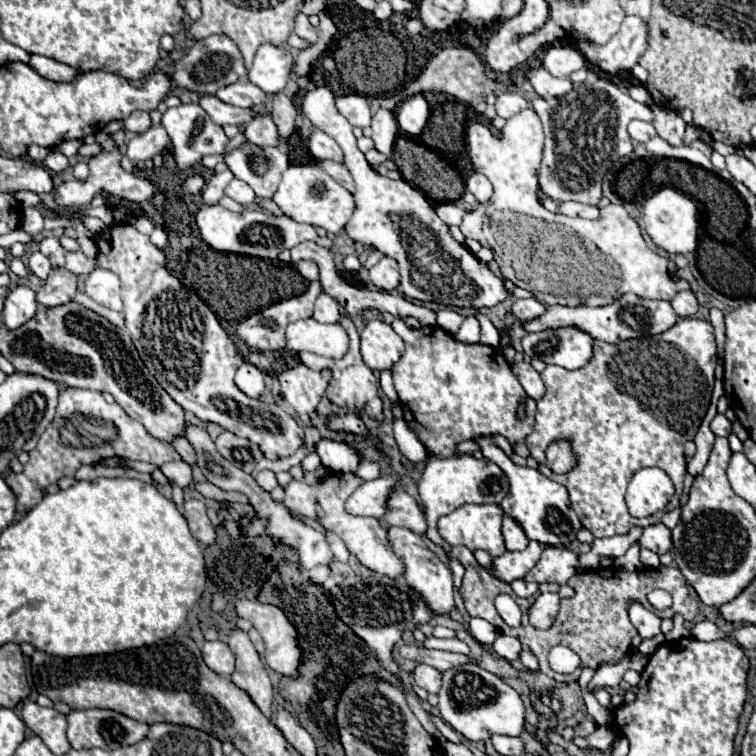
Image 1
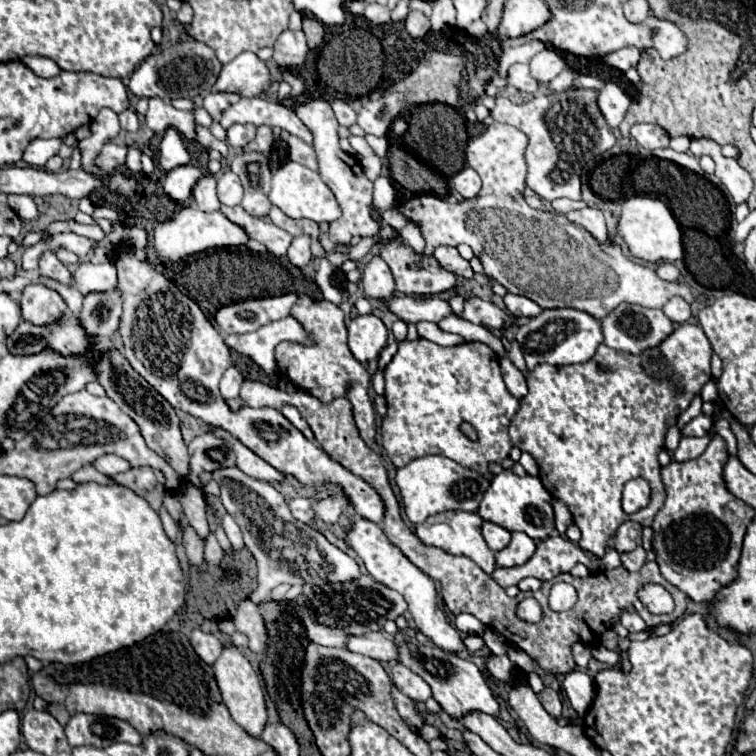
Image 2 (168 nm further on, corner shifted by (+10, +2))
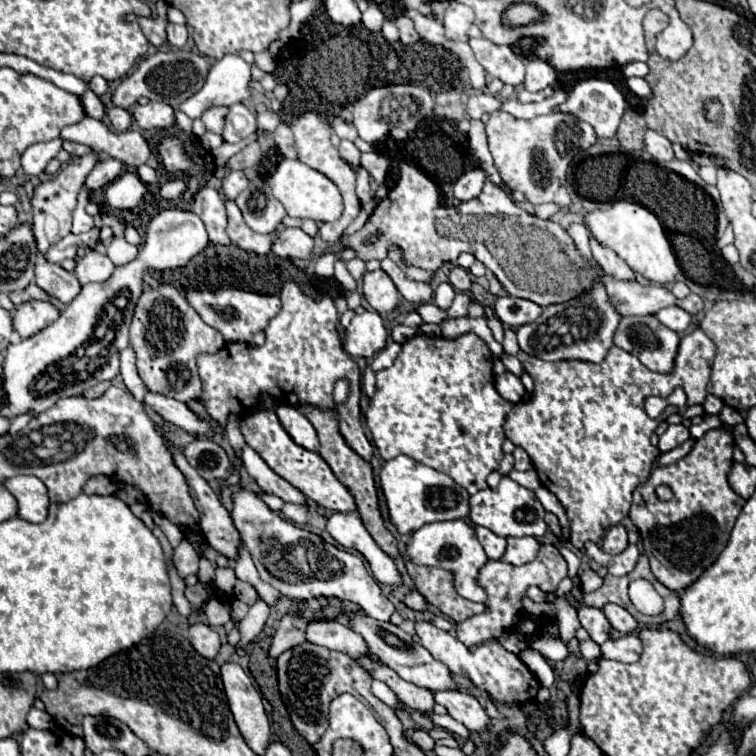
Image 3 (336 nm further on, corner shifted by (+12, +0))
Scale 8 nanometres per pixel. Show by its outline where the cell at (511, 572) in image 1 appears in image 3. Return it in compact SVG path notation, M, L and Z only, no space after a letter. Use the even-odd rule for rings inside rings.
M508 536L508 546L506 546L506 552L502 556L504 562L508 564L514 564L514 566L522 566L526 562L532 562L538 554L538 540L532 538L532 536L522 536L522 538L512 538Z

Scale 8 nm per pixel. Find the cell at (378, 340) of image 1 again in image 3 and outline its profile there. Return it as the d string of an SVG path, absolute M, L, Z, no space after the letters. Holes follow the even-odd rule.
M366 310L354 314L350 326L346 328L344 350L354 358L372 358L386 346L388 332L378 312Z

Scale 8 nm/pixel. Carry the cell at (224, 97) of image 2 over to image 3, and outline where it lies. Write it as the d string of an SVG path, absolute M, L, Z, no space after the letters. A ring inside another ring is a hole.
M216 106L216 108L208 108L204 114L202 114L202 122L206 126L208 132L216 132L216 134L222 134L224 130L224 118L228 114L228 108L224 106Z

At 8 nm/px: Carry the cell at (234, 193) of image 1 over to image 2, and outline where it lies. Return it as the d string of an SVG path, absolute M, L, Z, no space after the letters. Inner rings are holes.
M224 170L218 176L218 198L226 206L236 206L242 200L242 184L238 176L230 170Z

